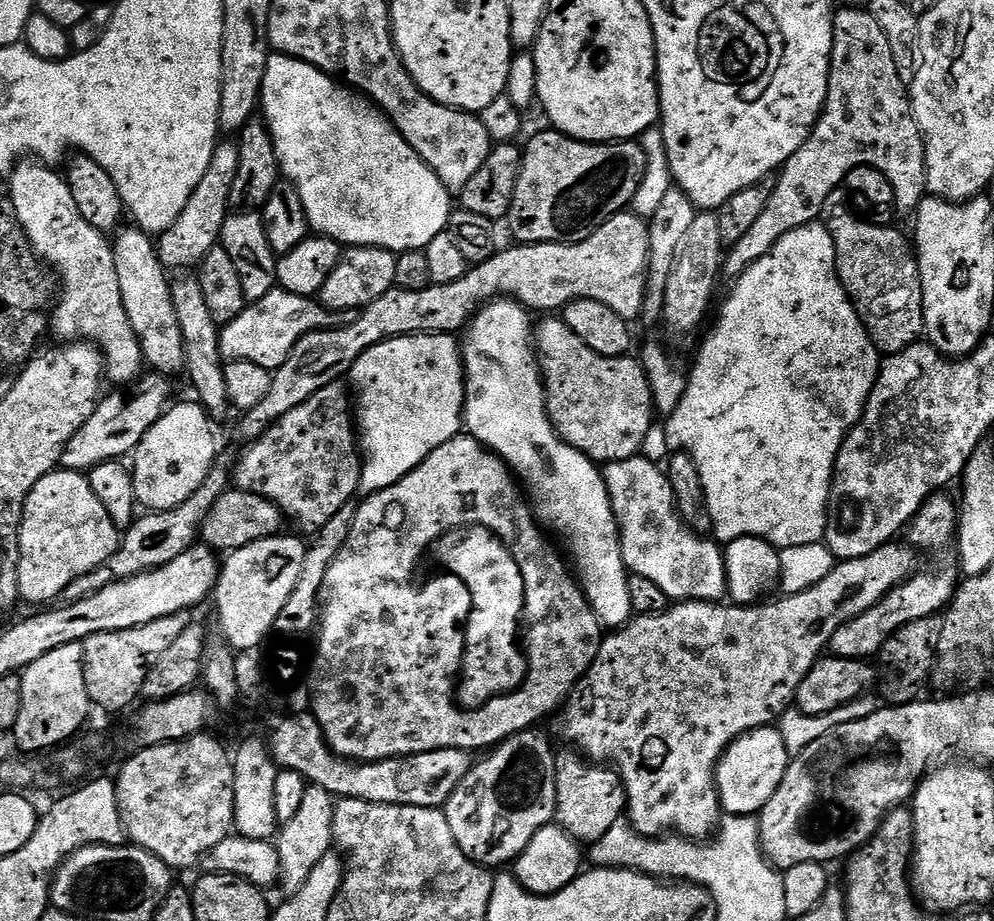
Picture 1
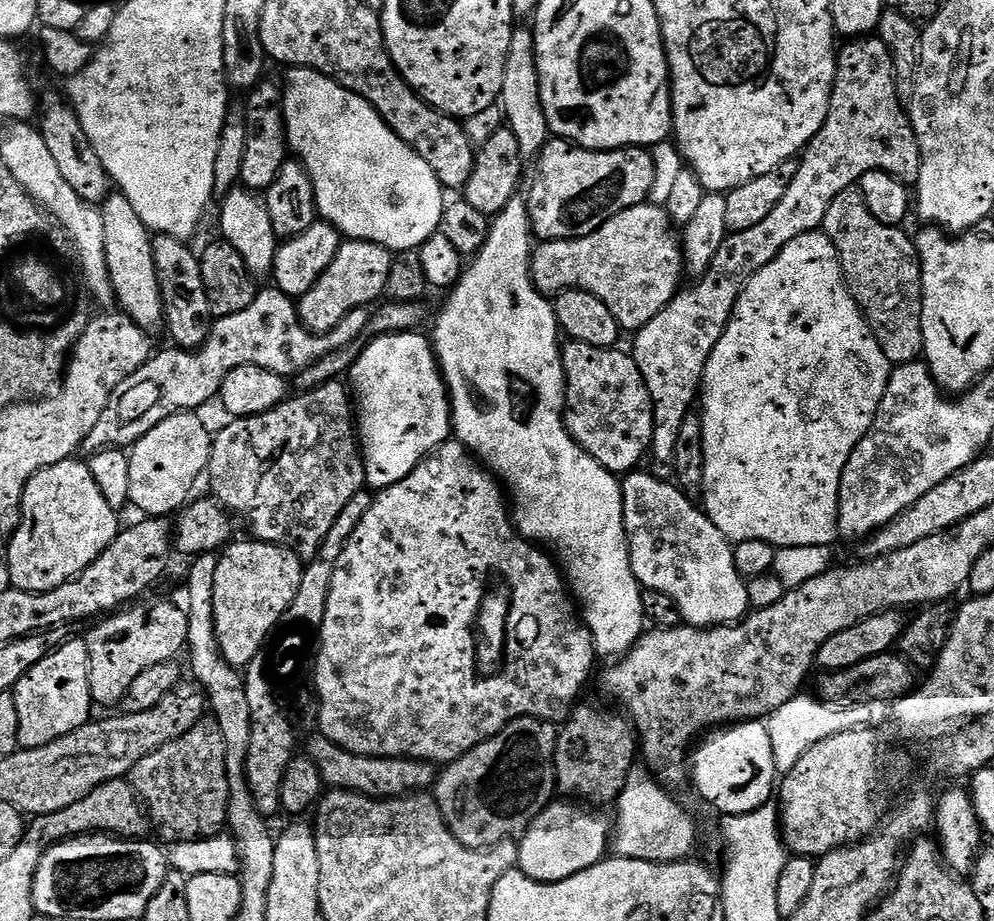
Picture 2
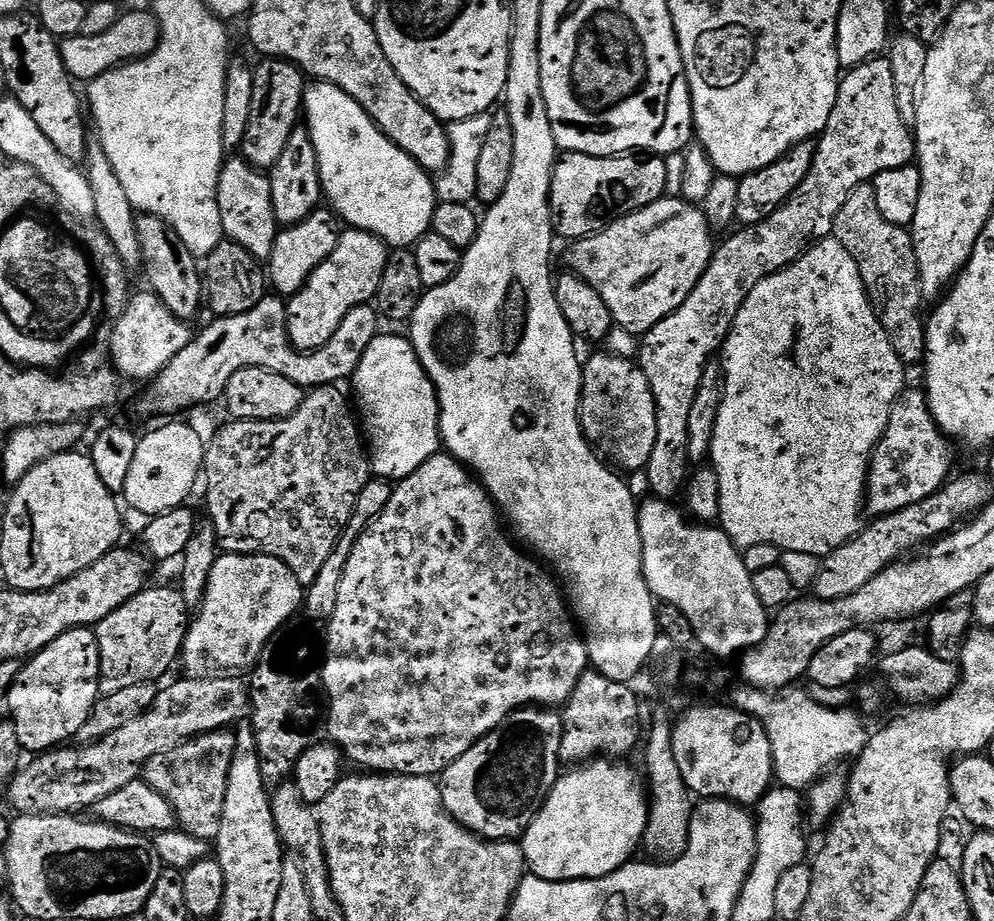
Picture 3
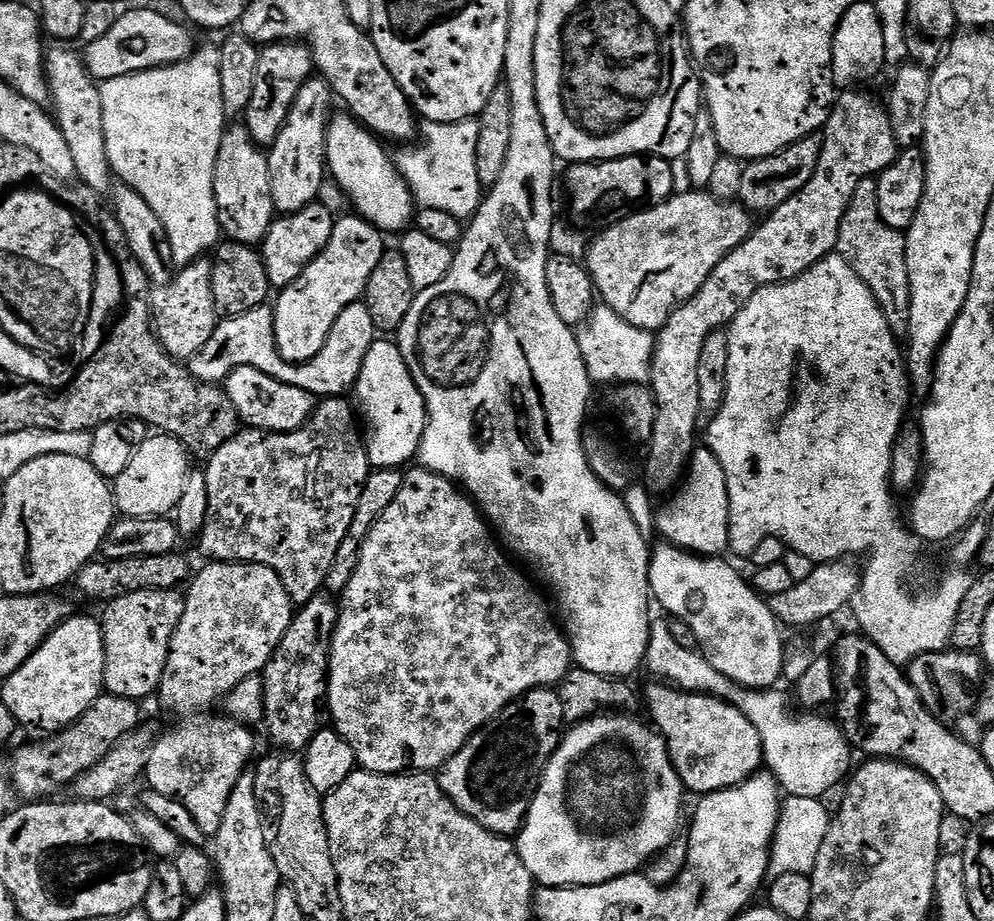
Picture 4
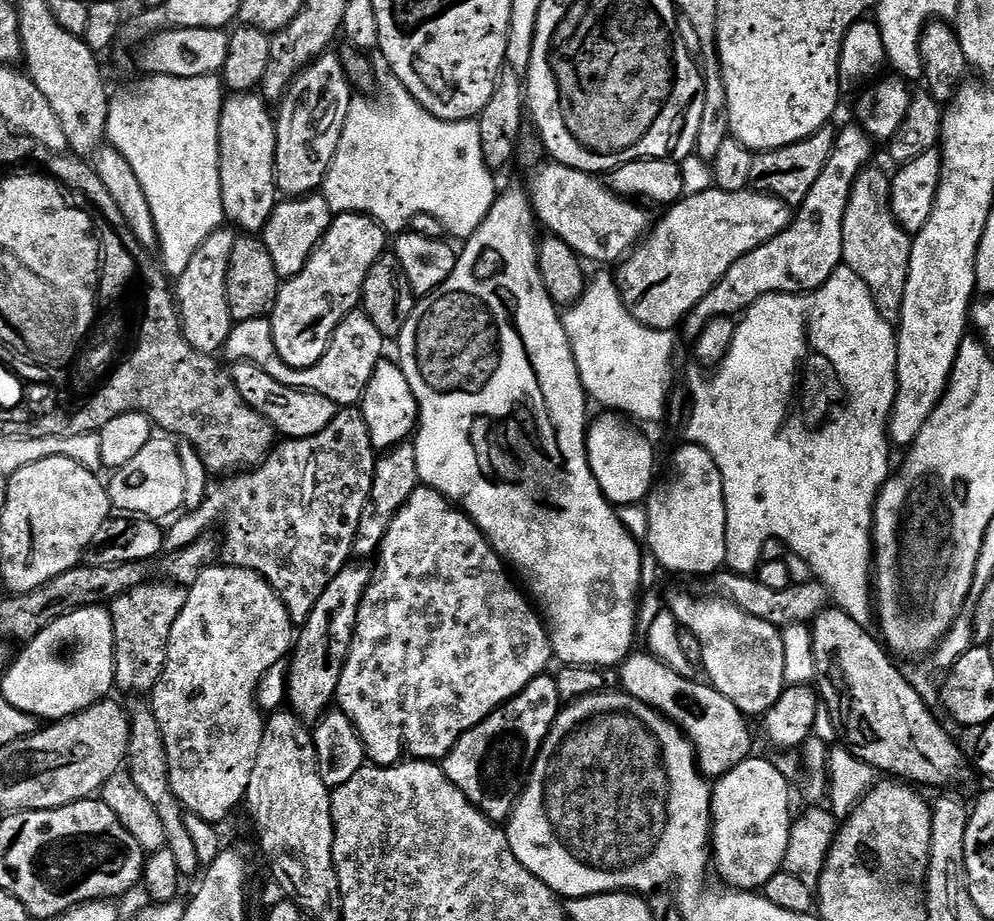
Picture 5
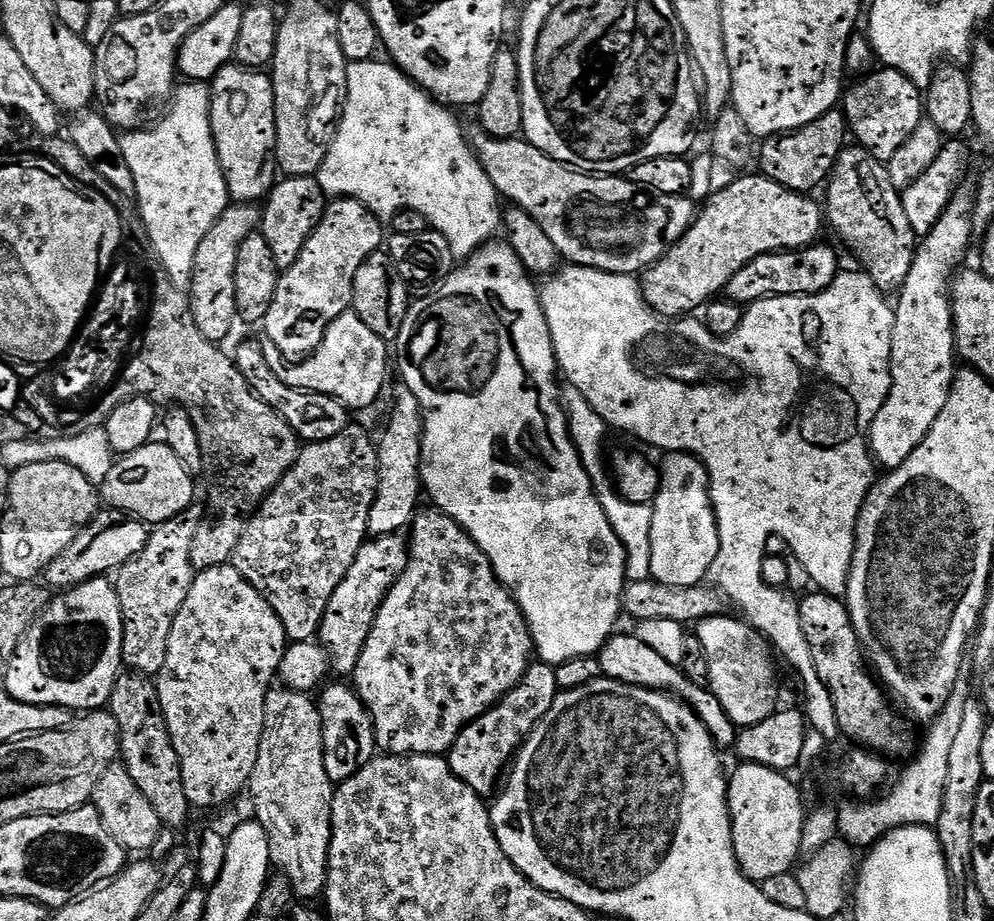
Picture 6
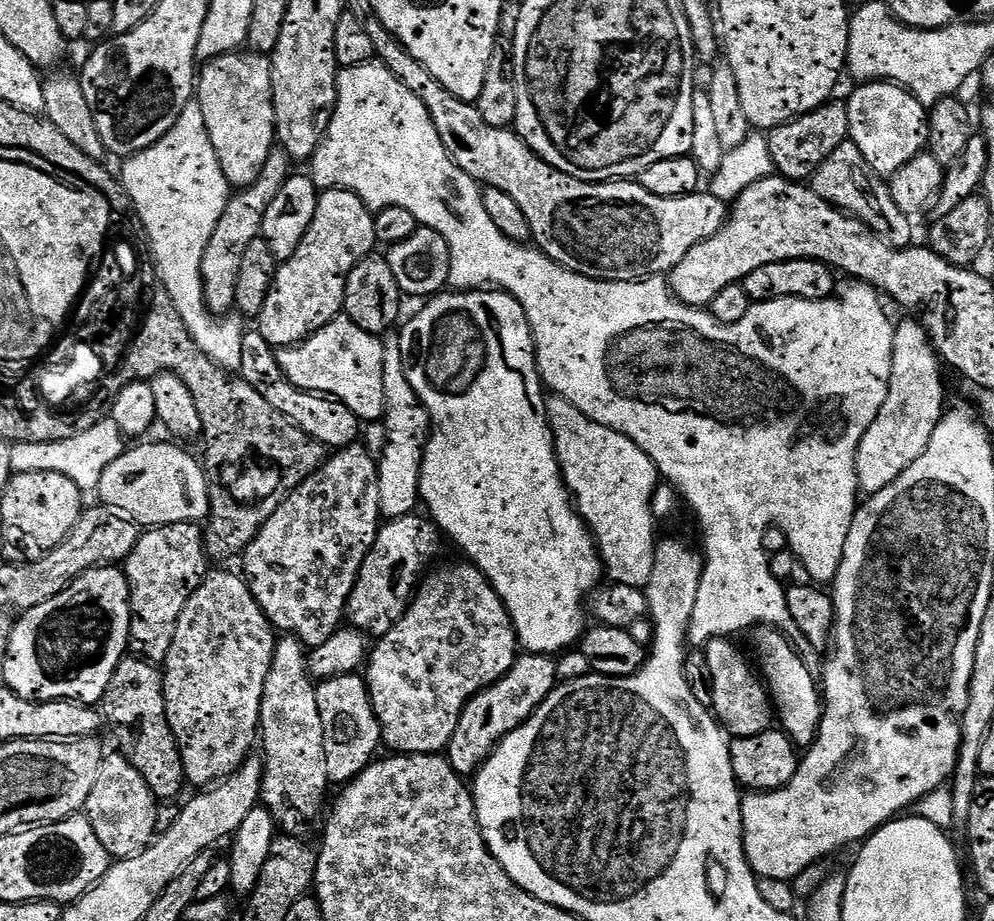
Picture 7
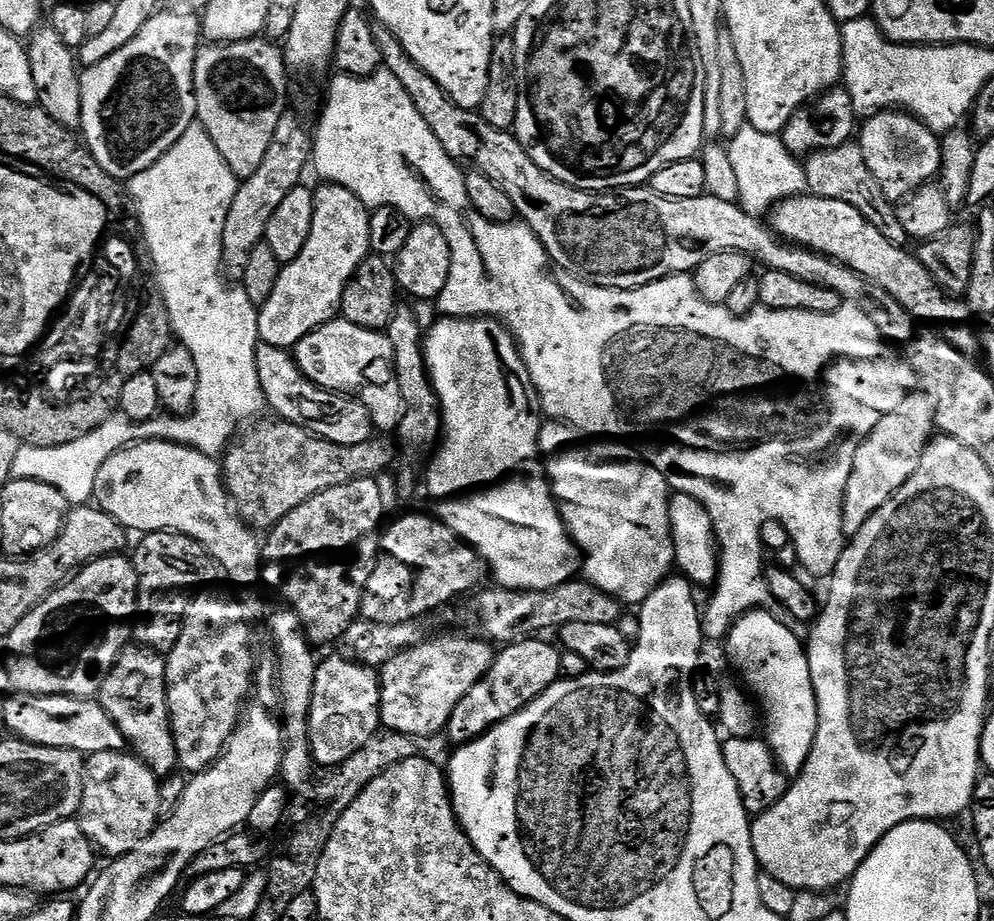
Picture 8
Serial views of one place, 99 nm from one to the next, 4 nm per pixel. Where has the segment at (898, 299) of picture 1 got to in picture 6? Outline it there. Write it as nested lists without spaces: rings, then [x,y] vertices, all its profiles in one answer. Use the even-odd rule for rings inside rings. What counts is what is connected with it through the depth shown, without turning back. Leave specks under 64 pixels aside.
[[[845,147],[836,159],[836,165],[832,167],[832,174],[826,181],[827,188],[826,220],[830,228],[844,239],[845,246],[860,259],[859,267],[867,272],[868,277],[872,279],[874,286],[878,286],[880,292],[899,293],[912,269],[918,238],[914,230],[910,230],[910,221],[906,219],[906,212],[902,210],[901,193],[890,182],[885,161],[874,158],[865,148]]]

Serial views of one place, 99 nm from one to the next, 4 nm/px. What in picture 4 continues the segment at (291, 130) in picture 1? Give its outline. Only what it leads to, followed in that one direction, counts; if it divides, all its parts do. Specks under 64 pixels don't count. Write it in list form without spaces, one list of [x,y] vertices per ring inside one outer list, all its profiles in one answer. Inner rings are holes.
[[[333,115],[328,121],[328,170],[331,179],[344,192],[347,203],[356,207],[353,208],[355,215],[370,221],[385,234],[403,233],[413,223],[418,211],[411,186],[404,181],[395,159],[391,155],[388,157],[384,149],[387,147],[355,116],[343,115]]]

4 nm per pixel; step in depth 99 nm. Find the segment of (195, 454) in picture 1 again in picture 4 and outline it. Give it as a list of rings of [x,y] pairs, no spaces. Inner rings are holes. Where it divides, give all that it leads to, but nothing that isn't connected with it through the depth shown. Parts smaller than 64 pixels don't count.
[[[167,434],[149,435],[148,440],[142,442],[138,454],[134,454],[134,462],[130,462],[130,466],[126,466],[126,470],[122,470],[122,474],[115,477],[114,495],[117,509],[124,516],[168,516],[175,509],[178,498],[182,498],[184,484],[188,481],[188,456],[190,457],[189,449],[176,437]]]

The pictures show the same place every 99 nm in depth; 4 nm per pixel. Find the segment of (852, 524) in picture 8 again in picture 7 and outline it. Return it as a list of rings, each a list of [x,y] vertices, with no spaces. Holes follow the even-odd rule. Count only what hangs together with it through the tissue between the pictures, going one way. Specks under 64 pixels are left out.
[[[919,319],[904,320],[895,325],[894,350],[890,366],[890,386],[886,394],[886,402],[882,402],[882,410],[878,410],[878,418],[870,422],[866,434],[856,451],[856,480],[860,484],[860,492],[871,494],[890,486],[894,478],[901,476],[926,450],[941,416],[946,411],[944,405],[944,376],[940,373],[942,361],[936,354],[936,347],[928,337],[927,330]]]

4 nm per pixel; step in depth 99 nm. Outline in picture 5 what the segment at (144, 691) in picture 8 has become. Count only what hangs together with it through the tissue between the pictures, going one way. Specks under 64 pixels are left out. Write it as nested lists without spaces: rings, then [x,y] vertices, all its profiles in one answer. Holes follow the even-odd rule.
[[[132,698],[127,701],[126,707],[130,717],[130,746],[128,747],[128,759],[126,771],[130,778],[134,778],[134,786],[142,790],[142,795],[150,806],[154,806],[158,818],[162,818],[162,826],[166,830],[168,839],[167,847],[174,853],[174,859],[178,861],[178,870],[181,877],[188,878],[201,871],[202,865],[198,858],[198,849],[194,847],[194,838],[190,838],[190,830],[186,830],[184,821],[185,809],[178,802],[174,790],[170,786],[170,770],[168,769],[168,755],[162,738],[162,730],[158,726],[158,718],[152,713],[147,703],[139,704],[139,699]]]

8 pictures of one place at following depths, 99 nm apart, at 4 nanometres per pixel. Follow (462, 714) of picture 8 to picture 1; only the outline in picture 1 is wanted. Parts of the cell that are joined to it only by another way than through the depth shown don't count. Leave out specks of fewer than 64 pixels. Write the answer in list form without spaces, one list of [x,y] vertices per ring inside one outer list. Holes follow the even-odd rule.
[[[540,730],[516,732],[509,740],[503,740],[487,753],[485,760],[477,759],[471,770],[458,782],[454,794],[443,807],[446,822],[450,822],[450,834],[454,834],[454,842],[473,860],[489,870],[508,866],[538,834],[538,830],[549,827],[556,818],[556,752],[552,744]]]

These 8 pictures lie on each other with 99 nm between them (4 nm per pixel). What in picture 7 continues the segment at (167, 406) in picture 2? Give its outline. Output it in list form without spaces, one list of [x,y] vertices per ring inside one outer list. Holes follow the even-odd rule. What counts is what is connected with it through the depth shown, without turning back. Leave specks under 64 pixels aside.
[[[337,318],[326,326],[322,326],[311,336],[298,344],[290,344],[276,353],[278,366],[289,382],[304,392],[315,392],[321,396],[330,396],[333,400],[341,400],[356,419],[379,421],[384,415],[384,395],[382,394],[382,354],[384,345],[377,337],[371,336],[362,326],[354,326],[347,318]]]

